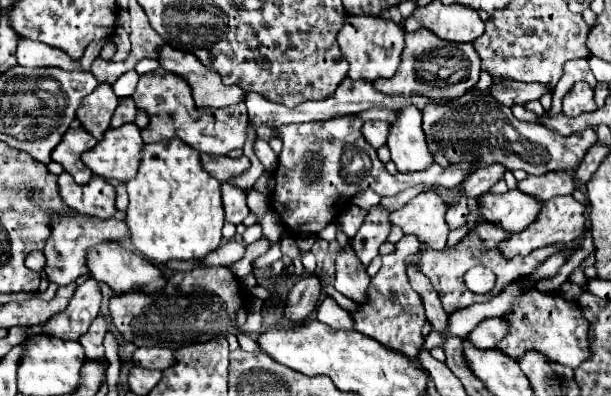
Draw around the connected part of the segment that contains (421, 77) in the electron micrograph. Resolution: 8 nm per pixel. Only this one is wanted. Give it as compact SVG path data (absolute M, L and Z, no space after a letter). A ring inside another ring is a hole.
M428 29L406 33L406 45L402 51L402 63L390 81L374 81L374 89L384 95L426 95L432 99L460 97L478 83L480 55L472 49L472 43L452 43L436 37ZM466 73L466 79L462 79Z

